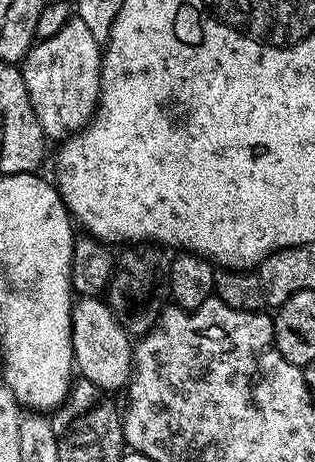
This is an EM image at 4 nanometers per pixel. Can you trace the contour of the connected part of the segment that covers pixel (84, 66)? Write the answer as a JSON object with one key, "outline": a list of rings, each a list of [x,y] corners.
{"outline":[[[71,16],[57,36],[35,41],[32,49],[22,59],[20,69],[28,88],[28,100],[32,100],[36,120],[47,139],[62,140],[77,134],[94,117],[98,108],[102,56],[100,44],[92,32],[88,32],[84,20]]]}

